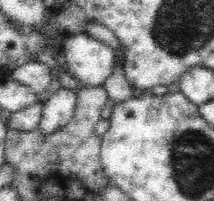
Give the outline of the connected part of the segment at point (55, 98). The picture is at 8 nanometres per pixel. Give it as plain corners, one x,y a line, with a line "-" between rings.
64,87
49,93
43,99
42,120
38,129
46,135
60,130
74,116
75,108
76,93

